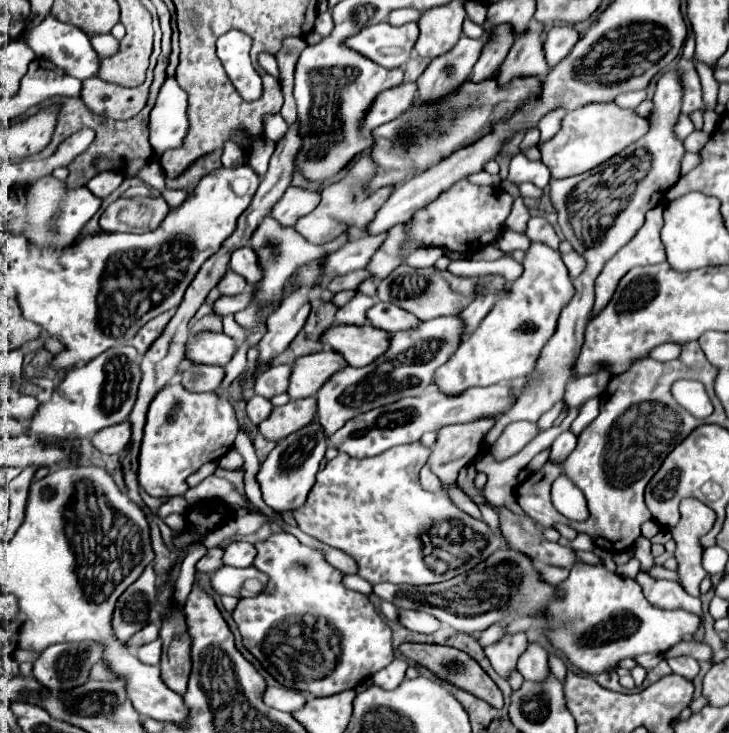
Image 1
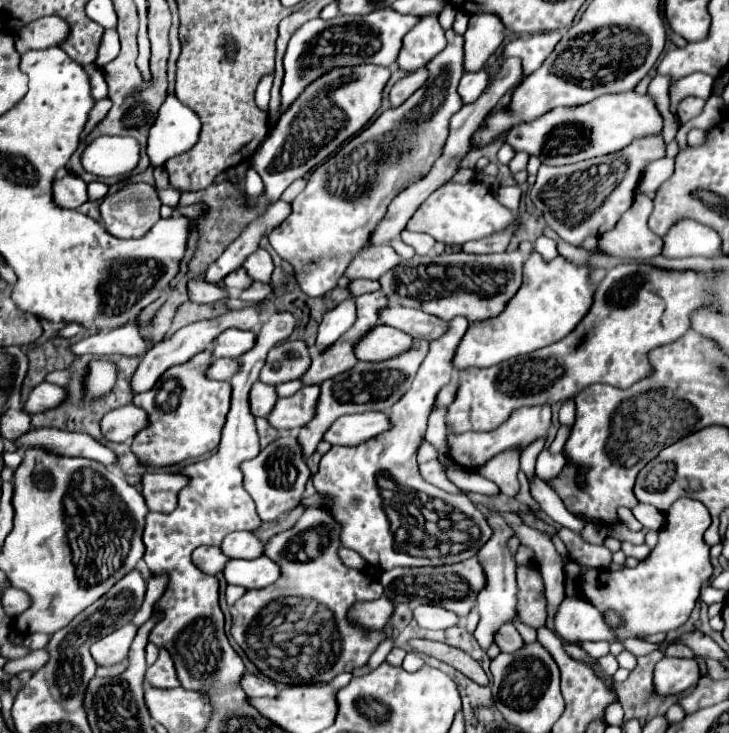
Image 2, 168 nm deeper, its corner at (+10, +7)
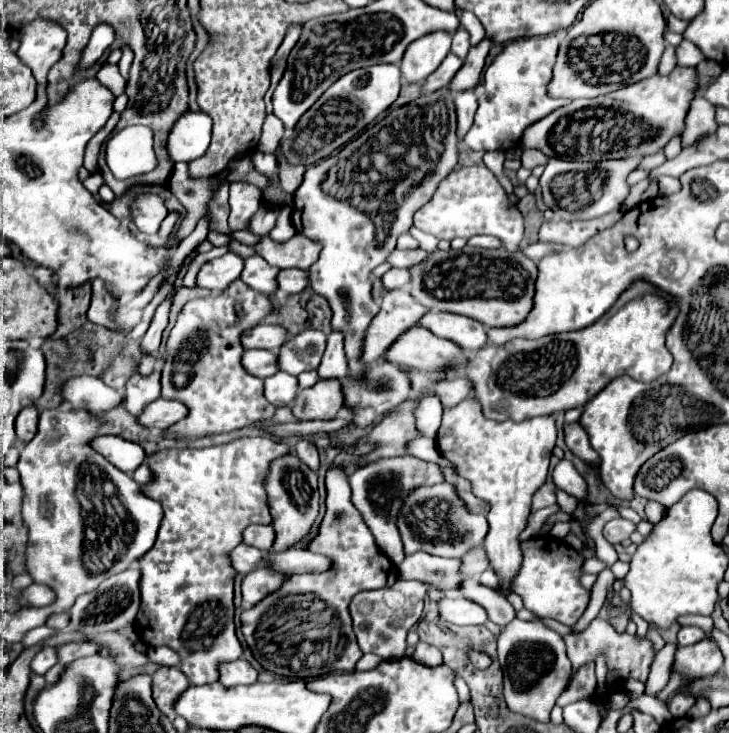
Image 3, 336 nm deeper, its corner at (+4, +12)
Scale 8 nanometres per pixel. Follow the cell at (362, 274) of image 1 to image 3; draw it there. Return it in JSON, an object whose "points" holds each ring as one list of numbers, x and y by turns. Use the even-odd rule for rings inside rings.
{"points":[[415,248,415,250,395,250,391,254,391,260,387,260,389,264,393,264,393,268,409,268,415,266,419,262,423,262,429,256,429,252,425,252,423,248]]}

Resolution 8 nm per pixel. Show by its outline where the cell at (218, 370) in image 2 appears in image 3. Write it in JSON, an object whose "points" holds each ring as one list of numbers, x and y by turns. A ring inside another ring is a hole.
{"points":[[245,350,243,366,257,378,269,378,279,372,277,352,273,350]]}

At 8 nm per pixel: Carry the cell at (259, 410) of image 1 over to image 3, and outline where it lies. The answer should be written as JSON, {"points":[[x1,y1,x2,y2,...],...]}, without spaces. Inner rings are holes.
{"points":[[277,372,275,376,265,380,265,394,271,404,279,406,291,406,297,398,299,392,299,382,295,376,287,372]]}

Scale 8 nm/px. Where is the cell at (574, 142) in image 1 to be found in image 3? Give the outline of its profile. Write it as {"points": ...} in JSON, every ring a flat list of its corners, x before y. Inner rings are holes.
{"points":[[677,66,667,76,651,76,617,92,573,100,531,124,523,134,521,148,537,148,549,158,599,162,619,158,641,158,657,154,673,136,681,136,691,100,699,92,697,68]]}

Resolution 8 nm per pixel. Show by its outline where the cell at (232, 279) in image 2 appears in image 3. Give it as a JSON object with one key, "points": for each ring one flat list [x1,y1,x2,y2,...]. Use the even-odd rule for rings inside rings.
{"points":[[253,254,251,258,245,260,241,278,243,278,243,282,247,282,247,286,255,288,257,292,275,294,277,292,277,274,279,274,277,266,271,266,261,256]]}

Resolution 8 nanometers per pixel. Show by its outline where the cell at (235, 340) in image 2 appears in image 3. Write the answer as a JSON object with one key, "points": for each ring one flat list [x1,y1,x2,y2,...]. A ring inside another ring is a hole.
{"points":[[259,324,243,334,243,348,279,350,287,340,287,330,275,324]]}

